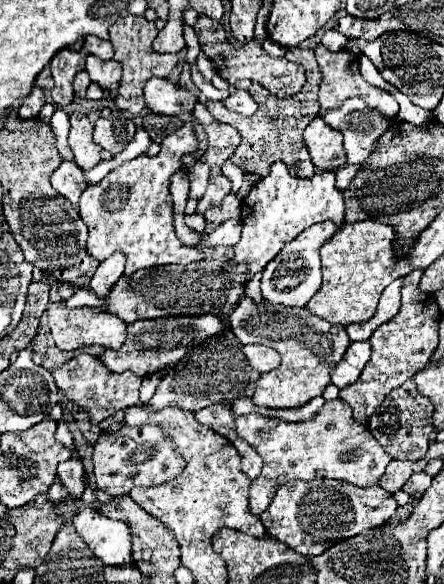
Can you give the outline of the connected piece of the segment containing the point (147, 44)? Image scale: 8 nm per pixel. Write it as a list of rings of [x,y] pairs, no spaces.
[[[124,17],[122,21],[116,21],[110,27],[110,41],[114,45],[114,59],[122,63],[124,73],[122,73],[122,83],[120,83],[120,97],[116,99],[118,109],[128,111],[128,113],[140,113],[144,109],[142,103],[142,89],[148,79],[152,77],[168,77],[170,71],[176,67],[178,59],[176,55],[160,55],[152,51],[152,41],[158,35],[158,29],[152,21],[146,17]]]

